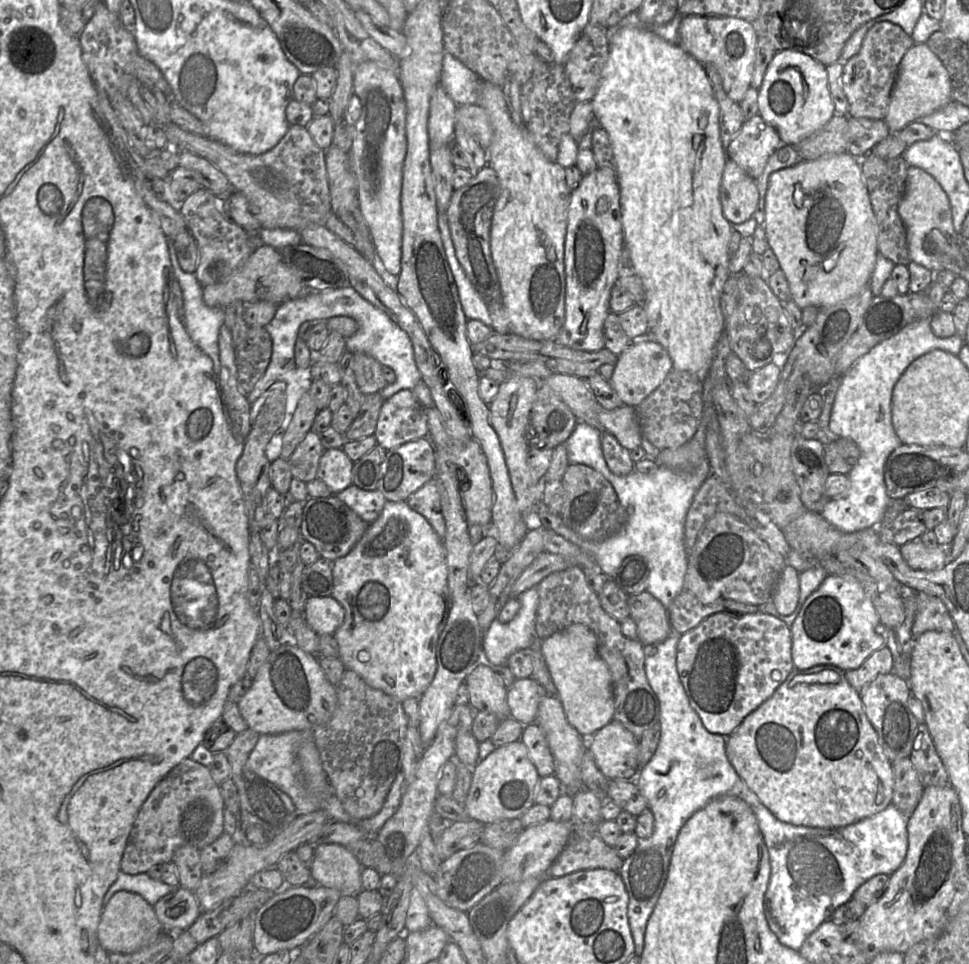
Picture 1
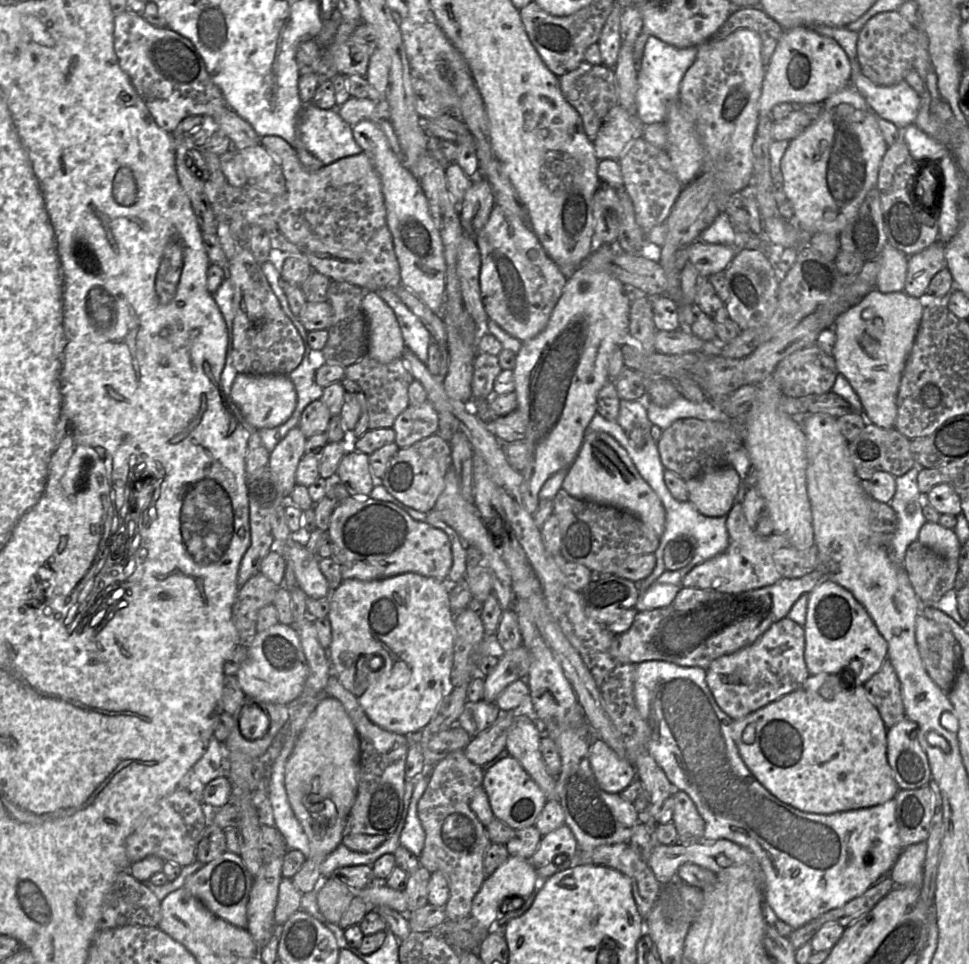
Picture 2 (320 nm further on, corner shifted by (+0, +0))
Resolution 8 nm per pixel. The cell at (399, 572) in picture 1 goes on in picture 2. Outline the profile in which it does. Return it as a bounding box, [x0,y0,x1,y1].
[328,573,456,735]

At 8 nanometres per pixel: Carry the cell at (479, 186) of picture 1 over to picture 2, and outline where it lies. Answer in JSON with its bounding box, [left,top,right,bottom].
[475,204,567,342]

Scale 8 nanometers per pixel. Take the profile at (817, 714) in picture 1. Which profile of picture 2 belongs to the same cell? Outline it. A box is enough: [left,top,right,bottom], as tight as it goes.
[732,669,899,814]

